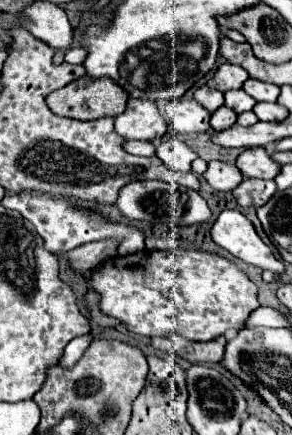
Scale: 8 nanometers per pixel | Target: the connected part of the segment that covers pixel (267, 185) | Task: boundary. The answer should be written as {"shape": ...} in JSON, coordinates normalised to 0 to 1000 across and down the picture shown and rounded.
{"shape":[[[836,411],[795,444],[822,476],[897,476],[938,448],[945,421],[897,411]]]}

